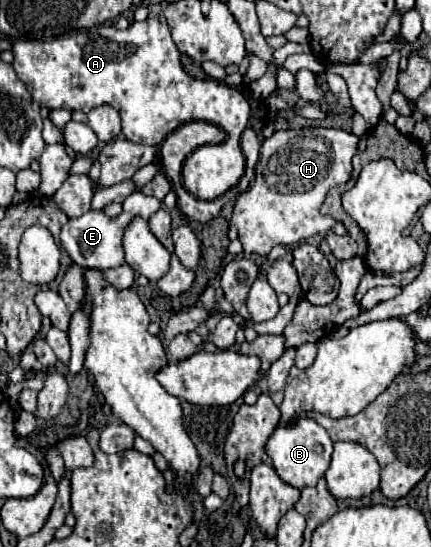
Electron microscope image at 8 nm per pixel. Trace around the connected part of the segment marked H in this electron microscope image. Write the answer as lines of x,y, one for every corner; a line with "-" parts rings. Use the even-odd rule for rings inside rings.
313,127
285,129
285,131
281,129
281,131
275,131
269,139
265,139
259,151
259,163
255,167
257,177
251,183
251,187
237,197
233,207
233,217
231,217
231,227
235,227
239,233
243,253
265,257
279,243
293,247
295,243
301,243
317,233
325,235
329,229
333,229
337,221
321,215
319,207
325,195
333,187
349,181
353,171
351,157
357,153
357,145
359,145
357,135
343,129
323,129
323,127
317,127
317,131

